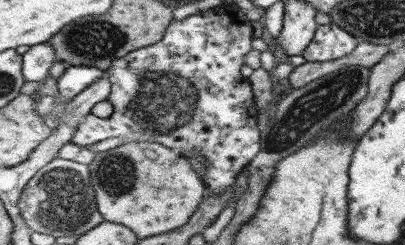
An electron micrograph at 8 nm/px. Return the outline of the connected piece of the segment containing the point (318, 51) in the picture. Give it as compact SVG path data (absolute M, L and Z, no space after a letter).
M330 23L319 26L314 40L303 55L310 62L338 60L352 54L356 45L358 40L350 31Z

